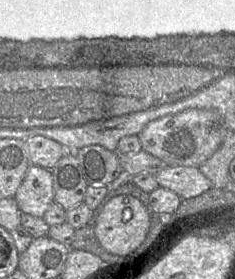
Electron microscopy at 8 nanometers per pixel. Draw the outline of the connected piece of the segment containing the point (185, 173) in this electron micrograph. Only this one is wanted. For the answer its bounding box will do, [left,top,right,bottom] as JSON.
[155,166,213,199]

